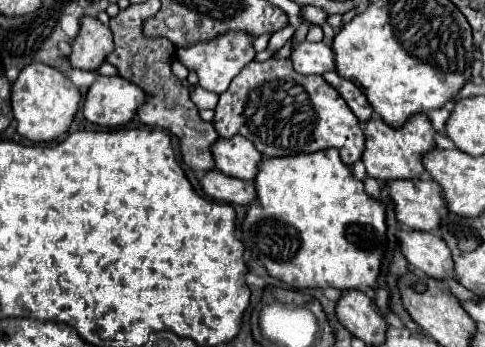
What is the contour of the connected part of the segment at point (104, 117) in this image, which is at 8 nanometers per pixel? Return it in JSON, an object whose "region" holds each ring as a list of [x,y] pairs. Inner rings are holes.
{"region":[[[98,75],[88,87],[82,103],[84,119],[102,127],[120,127],[134,119],[136,107],[144,103],[144,91],[122,77]]]}

